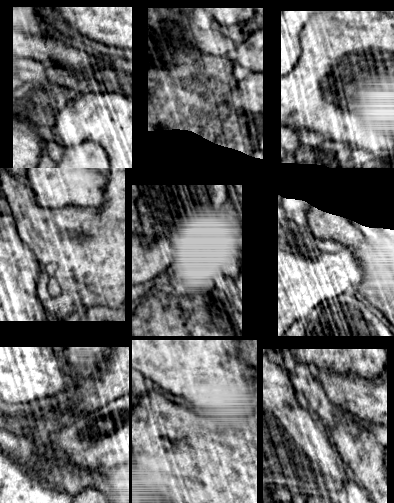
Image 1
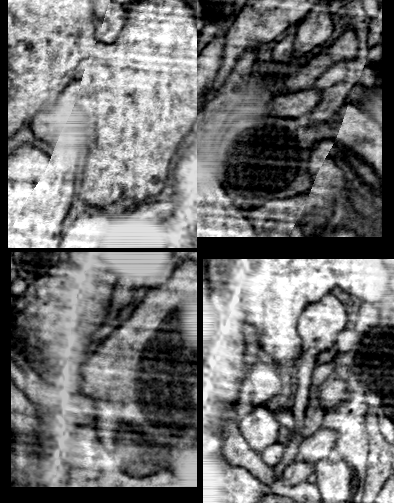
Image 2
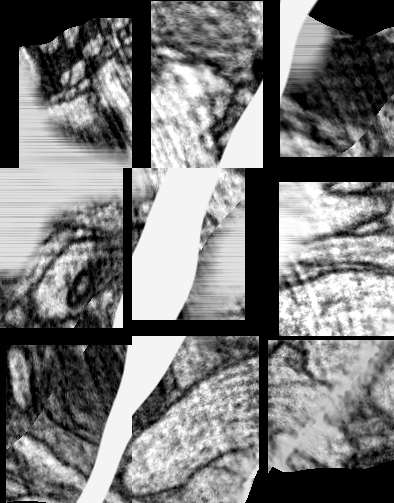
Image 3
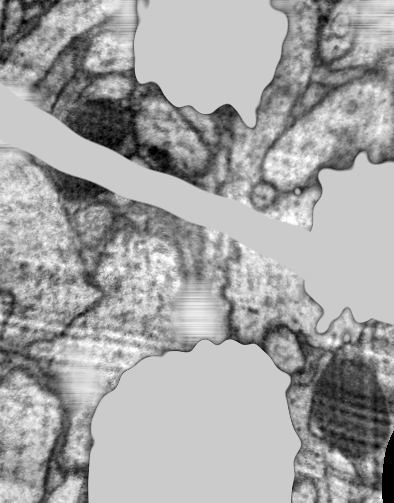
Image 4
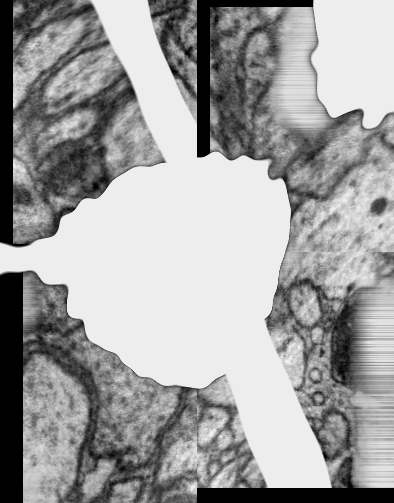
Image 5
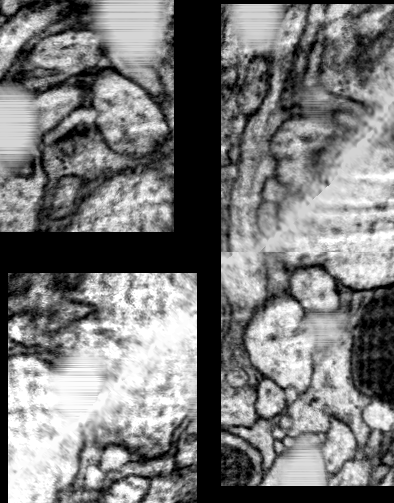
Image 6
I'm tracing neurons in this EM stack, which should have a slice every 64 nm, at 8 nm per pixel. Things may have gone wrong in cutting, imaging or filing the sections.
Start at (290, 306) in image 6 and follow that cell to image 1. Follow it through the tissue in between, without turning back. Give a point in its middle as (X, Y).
(32, 71)

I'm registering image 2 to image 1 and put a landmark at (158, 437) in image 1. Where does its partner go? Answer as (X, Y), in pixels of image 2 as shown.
(116, 185)

